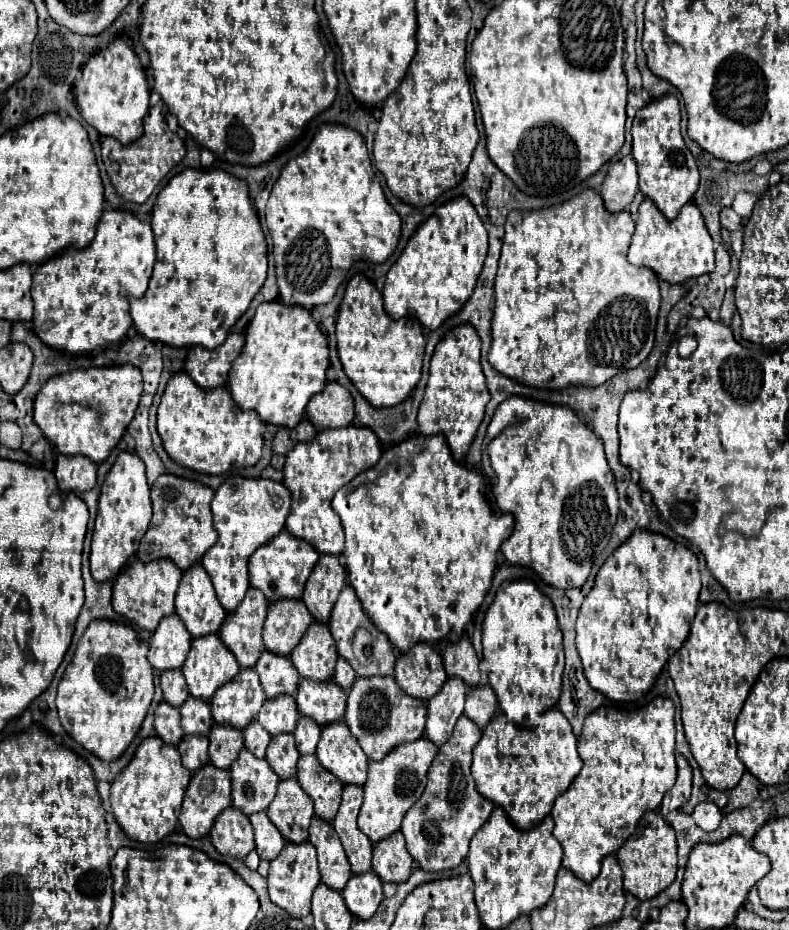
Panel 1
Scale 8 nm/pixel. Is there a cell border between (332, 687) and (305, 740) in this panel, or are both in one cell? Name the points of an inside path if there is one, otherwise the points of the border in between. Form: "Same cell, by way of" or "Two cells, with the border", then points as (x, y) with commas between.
Two cells, with the border (301, 715), (305, 716), (306, 718), (315, 720), (316, 724), (322, 727)

